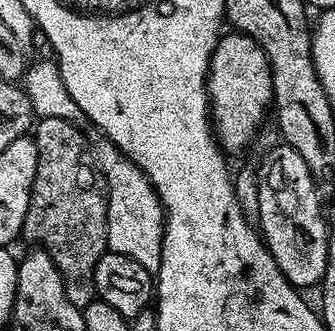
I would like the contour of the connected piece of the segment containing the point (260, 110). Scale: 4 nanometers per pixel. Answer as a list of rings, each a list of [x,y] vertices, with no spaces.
[[[231,31],[220,36],[217,47],[211,56],[211,65],[207,68],[207,96],[211,107],[213,132],[222,148],[243,149],[255,137],[255,132],[263,125],[263,120],[268,120],[269,106],[275,96],[273,78],[271,77],[271,64],[262,47],[251,37],[246,37],[238,31]]]

